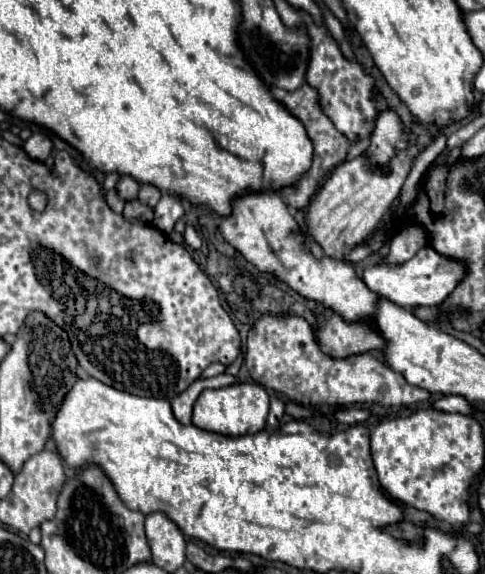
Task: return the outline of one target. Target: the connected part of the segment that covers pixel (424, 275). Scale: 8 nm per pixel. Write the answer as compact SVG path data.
M424 246L412 260L404 264L374 264L366 266L362 272L362 280L372 292L400 308L438 306L454 290L458 276L462 276L462 268L458 268L454 260L446 260L446 256L438 256L438 252L434 252L430 246Z

